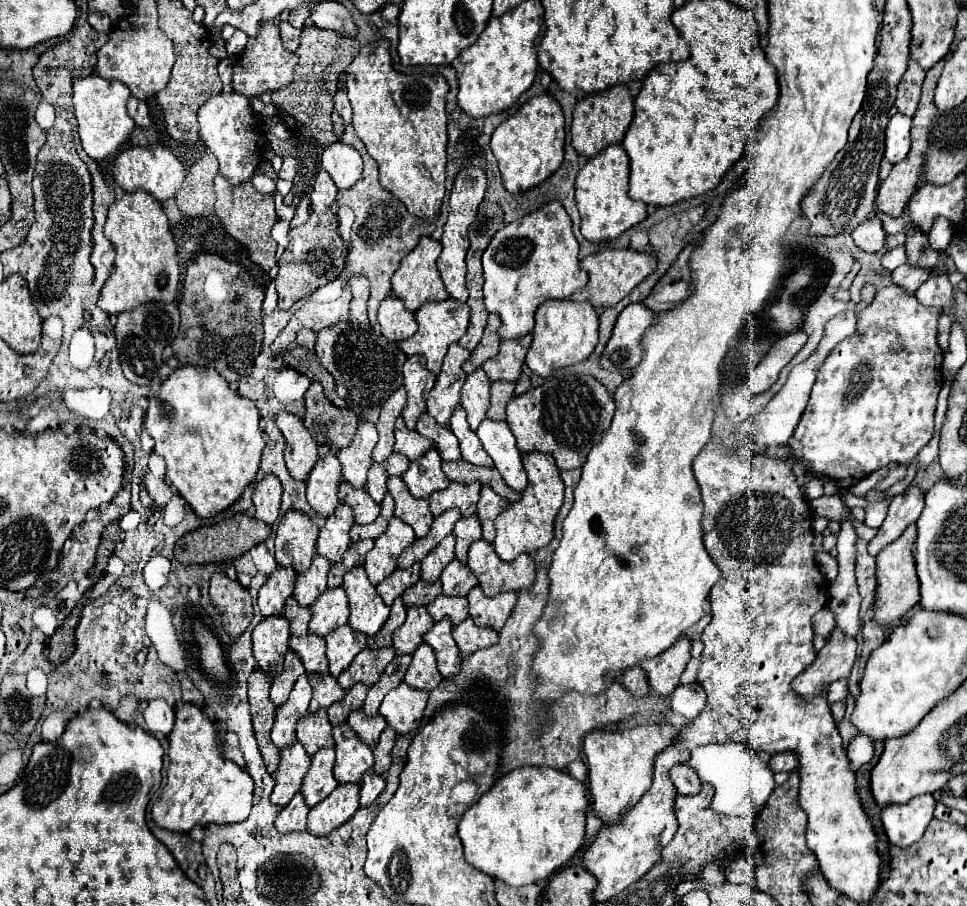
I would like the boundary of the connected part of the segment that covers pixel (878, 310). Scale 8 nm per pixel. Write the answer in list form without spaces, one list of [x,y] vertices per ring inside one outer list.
[[[889,286],[877,292],[875,300],[871,304],[867,304],[865,308],[861,308],[857,312],[857,330],[851,338],[845,338],[843,342],[839,342],[833,352],[829,354],[829,358],[823,362],[823,366],[817,372],[817,380],[813,384],[811,390],[811,398],[809,398],[809,406],[801,416],[801,422],[795,430],[795,440],[801,444],[801,452],[803,456],[811,462],[813,472],[821,472],[825,476],[829,476],[833,480],[835,486],[839,488],[851,488],[855,486],[859,480],[863,480],[865,476],[869,476],[871,472],[875,472],[877,468],[887,466],[889,462],[897,462],[903,466],[909,464],[917,464],[917,454],[919,450],[933,438],[935,434],[935,408],[937,408],[937,396],[941,390],[941,362],[943,362],[943,352],[937,344],[937,320],[939,320],[941,310],[939,308],[931,308],[931,306],[923,306],[919,304],[919,300],[911,294],[907,294],[901,286]]]

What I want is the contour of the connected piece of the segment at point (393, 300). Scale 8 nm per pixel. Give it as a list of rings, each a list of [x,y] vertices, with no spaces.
[[[393,294],[379,304],[377,322],[381,326],[381,334],[391,342],[401,342],[417,332],[415,314],[409,314],[403,302]]]

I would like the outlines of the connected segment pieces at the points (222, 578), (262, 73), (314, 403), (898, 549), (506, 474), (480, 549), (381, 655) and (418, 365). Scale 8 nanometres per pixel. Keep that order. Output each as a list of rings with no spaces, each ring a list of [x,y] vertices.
[[[215,572],[211,576],[209,596],[215,610],[221,614],[223,630],[231,638],[237,638],[239,634],[243,634],[243,630],[247,630],[253,618],[249,590],[243,588],[237,580],[229,580],[225,574]]]
[[[267,22],[261,28],[261,34],[247,40],[243,56],[235,64],[233,88],[243,96],[261,96],[263,92],[275,92],[293,82],[293,68],[297,66],[297,54],[283,48],[279,30],[273,22]]]
[[[311,382],[311,388],[305,392],[303,424],[317,444],[343,450],[351,444],[357,430],[357,416],[347,408],[333,406],[323,396],[321,384]]]
[[[915,524],[907,526],[907,530],[891,542],[879,556],[877,556],[877,600],[875,600],[875,616],[879,622],[885,622],[889,626],[897,626],[901,622],[901,616],[909,614],[917,602],[919,602],[919,580],[915,570],[915,536],[917,528]]]
[[[485,418],[477,436],[485,452],[493,458],[495,468],[503,476],[505,484],[515,492],[523,492],[527,486],[527,474],[523,470],[521,452],[515,446],[515,436],[511,434],[509,426],[505,422],[493,422]]]
[[[475,540],[469,546],[467,566],[475,572],[485,596],[497,596],[501,592],[519,592],[535,582],[535,564],[529,554],[521,554],[511,564],[499,560],[493,546],[485,540]]]
[[[365,648],[361,650],[359,656],[355,656],[351,666],[339,674],[337,682],[343,690],[349,690],[357,682],[363,682],[365,686],[373,686],[393,658],[395,658],[393,648],[383,648],[383,650]]]
[[[409,356],[403,366],[403,386],[407,390],[407,404],[403,410],[403,420],[409,430],[415,430],[419,416],[425,412],[425,400],[429,390],[433,388],[435,376],[431,376],[425,368],[423,356]]]

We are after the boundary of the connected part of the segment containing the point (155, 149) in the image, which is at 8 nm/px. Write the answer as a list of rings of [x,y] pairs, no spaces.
[[[133,146],[123,150],[117,158],[115,158],[115,166],[113,166],[113,178],[115,184],[121,186],[125,192],[135,192],[137,188],[149,192],[153,198],[157,198],[159,202],[165,202],[169,198],[175,196],[175,192],[179,190],[179,186],[183,184],[185,178],[185,168],[183,164],[177,160],[177,156],[165,148],[165,146]]]

